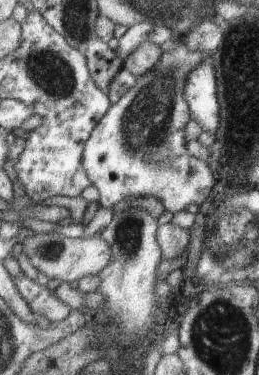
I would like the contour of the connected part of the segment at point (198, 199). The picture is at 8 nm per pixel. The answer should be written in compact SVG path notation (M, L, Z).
M183 38L175 39L175 48L163 51L155 66L145 74L136 77L136 83L107 109L105 116L96 124L84 145L82 166L99 190L99 205L115 207L126 205L129 197L154 196L173 214L187 210L189 204L203 204L209 196L209 186L213 188L213 172L207 162L203 162L188 152L185 141L185 126L190 120L189 105L185 102L184 86L186 78L203 61L212 59L201 51L188 47Z

